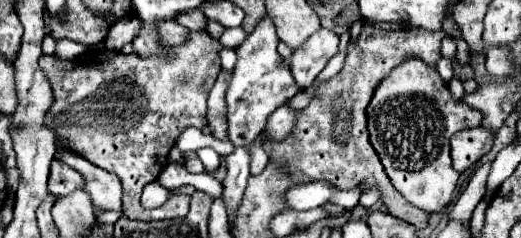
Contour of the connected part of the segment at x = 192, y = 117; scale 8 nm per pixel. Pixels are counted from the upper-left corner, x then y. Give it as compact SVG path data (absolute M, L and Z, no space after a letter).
M199 31L199 33L191 33L189 35L189 45L179 45L173 49L173 55L169 59L159 59L159 57L137 57L137 55L123 55L123 53L117 53L117 51L109 51L109 49L103 49L103 51L85 51L83 55L79 55L77 59L71 59L71 61L61 61L57 57L49 57L49 55L41 55L39 57L39 67L43 69L47 81L51 83L51 89L53 89L53 105L45 117L45 125L55 133L55 145L61 149L73 149L73 153L81 153L81 157L87 157L89 163L101 167L101 169L107 169L111 173L115 173L121 183L123 183L123 213L125 217L129 219L135 219L135 221L161 221L161 219L175 219L175 217L185 217L189 213L189 197L185 199L185 194L179 194L169 198L167 203L163 203L159 209L143 209L141 203L139 203L139 197L141 197L141 191L145 187L145 183L151 183L153 179L157 179L157 175L163 171L163 167L167 165L167 155L169 155L169 149L175 145L179 133L187 127L187 125L193 125L197 129L203 129L207 125L207 119L205 119L205 113L207 113L207 93L211 91L217 75L219 75L219 41L213 41L213 37L205 35L205 31Z

